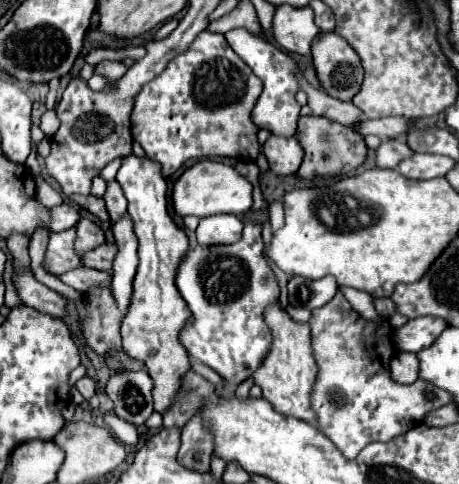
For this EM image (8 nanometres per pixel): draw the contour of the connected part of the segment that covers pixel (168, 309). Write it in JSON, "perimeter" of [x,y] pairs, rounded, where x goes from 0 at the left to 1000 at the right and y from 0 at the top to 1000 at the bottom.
{"perimeter":[[[279,320],[266,333],[253,374],[266,382],[279,411],[279,444],[292,457],[292,481],[305,502],[305,548],[292,572],[292,605],[279,647],[266,663],[266,717],[283,742],[309,746],[318,754],[318,767],[336,787],[336,849],[357,853],[375,841],[397,795],[397,779],[414,767],[414,738],[401,729],[401,713],[392,713],[392,680],[401,680],[410,655],[418,651],[410,647],[410,630],[401,630],[401,618],[383,597],[383,548],[410,519],[410,490],[366,444],[362,374],[340,333]]]}

